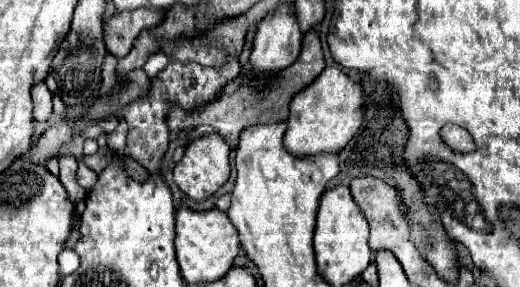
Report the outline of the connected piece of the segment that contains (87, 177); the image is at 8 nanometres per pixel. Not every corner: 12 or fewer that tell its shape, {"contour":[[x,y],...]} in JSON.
{"contour":[[80,161],[78,163],[78,183],[82,189],[90,191],[98,173]]}

